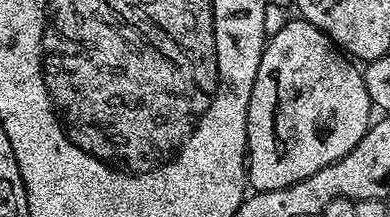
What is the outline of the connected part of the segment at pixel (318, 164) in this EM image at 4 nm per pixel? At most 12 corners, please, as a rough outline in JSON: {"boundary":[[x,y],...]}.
{"boundary":[[289,18],[248,106],[247,186],[346,157],[374,108],[363,70]]}

